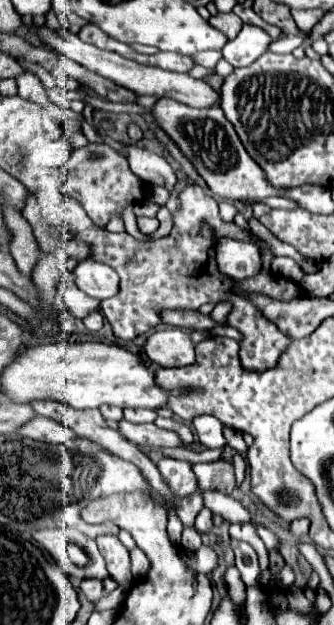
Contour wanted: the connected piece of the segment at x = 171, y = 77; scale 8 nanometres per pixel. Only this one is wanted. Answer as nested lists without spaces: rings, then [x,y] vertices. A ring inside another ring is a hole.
[[[47,26],[37,28],[37,30],[39,30],[39,36],[41,36],[41,40],[43,40],[45,44],[49,44],[49,46],[55,48],[55,50],[59,50],[59,52],[61,52],[63,56],[67,56],[69,60],[73,60],[73,62],[85,66],[85,68],[91,70],[91,72],[101,74],[103,78],[115,82],[117,86],[123,86],[123,88],[135,92],[137,96],[157,96],[157,98],[167,96],[167,98],[173,98],[173,100],[183,102],[183,104],[193,106],[193,108],[209,108],[215,100],[219,100],[219,94],[217,94],[211,86],[207,86],[203,80],[191,78],[189,74],[167,72],[167,70],[163,70],[163,68],[145,66],[145,64],[139,64],[139,62],[135,62],[135,60],[123,58],[123,56],[119,56],[119,54],[115,54],[115,52],[99,50],[99,48],[91,46],[91,44],[81,42],[81,40],[79,40],[75,34],[71,34],[71,32],[59,32],[59,34],[57,34],[57,32],[49,30]]]

